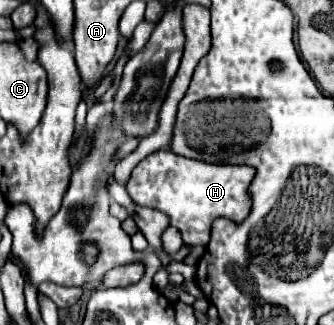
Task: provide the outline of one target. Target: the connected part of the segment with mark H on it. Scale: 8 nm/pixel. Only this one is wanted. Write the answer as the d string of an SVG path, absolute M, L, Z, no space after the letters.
M157 150L135 166L127 182L127 192L135 204L169 214L171 226L179 228L185 244L207 246L215 218L227 218L239 224L249 216L249 186L253 178L255 168L251 166L207 164L201 160L181 158L171 150Z

